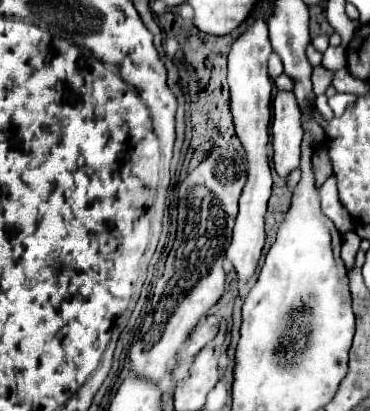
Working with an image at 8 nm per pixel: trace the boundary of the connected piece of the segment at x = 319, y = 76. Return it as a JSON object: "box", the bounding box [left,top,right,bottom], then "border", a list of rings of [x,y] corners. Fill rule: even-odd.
{"box":[311,66,333,96],"border":[[[317,66],[313,70],[311,80],[313,80],[313,90],[315,90],[317,96],[319,94],[325,94],[325,90],[331,86],[331,78],[333,78],[333,72],[331,70],[325,70],[323,66]]]}

